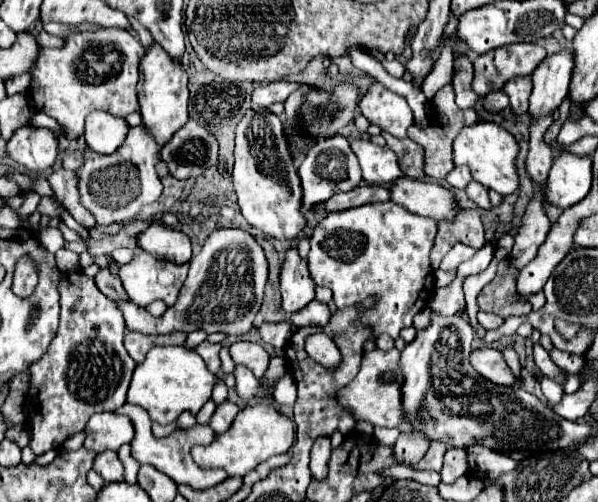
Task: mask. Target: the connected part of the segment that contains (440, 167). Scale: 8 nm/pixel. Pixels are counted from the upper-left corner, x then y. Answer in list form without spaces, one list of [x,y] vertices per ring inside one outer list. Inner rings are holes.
[[[445,85],[437,91],[437,95],[431,99],[431,105],[433,105],[433,117],[429,121],[427,127],[419,127],[419,125],[411,125],[409,131],[407,131],[407,137],[413,139],[415,143],[419,143],[423,149],[425,149],[425,173],[433,179],[445,179],[447,171],[451,171],[455,165],[453,165],[453,149],[451,149],[451,143],[453,139],[457,137],[459,129],[465,127],[465,125],[473,125],[477,119],[479,119],[479,113],[475,109],[467,109],[467,111],[461,111],[457,113],[457,105],[455,105],[455,89],[451,85]]]

